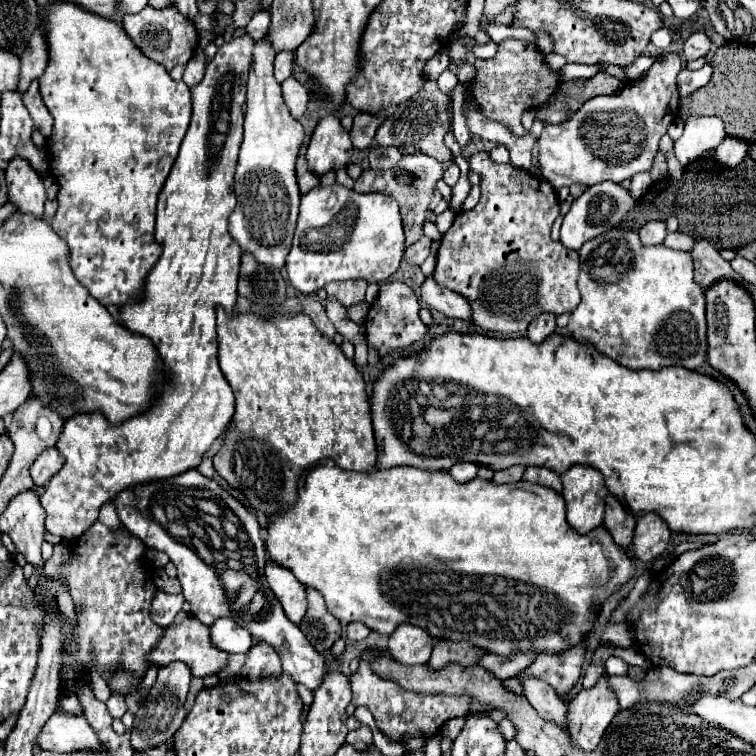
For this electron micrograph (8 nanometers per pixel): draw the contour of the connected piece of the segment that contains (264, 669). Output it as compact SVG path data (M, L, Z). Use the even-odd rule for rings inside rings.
M258 642L256 646L250 648L248 660L242 668L244 678L256 682L256 680L262 680L264 676L278 676L280 672L282 672L280 658L278 658L278 654L274 652L272 646Z

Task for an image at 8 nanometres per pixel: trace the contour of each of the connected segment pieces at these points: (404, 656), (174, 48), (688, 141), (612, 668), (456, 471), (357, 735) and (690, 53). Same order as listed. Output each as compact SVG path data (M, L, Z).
M400 624L400 628L396 628L396 632L388 640L390 656L404 666L426 664L430 660L432 646L434 638L412 624Z
M148 6L138 14L124 16L122 28L132 38L132 42L142 50L142 54L162 64L166 70L172 70L176 64L186 64L194 56L198 46L198 34L194 24L188 18L184 18L176 8L154 10Z
M716 116L688 118L684 122L684 134L674 142L674 154L682 166L700 158L704 150L718 148L726 140L724 122Z
M608 658L606 672L612 676L624 676L624 674L628 674L628 664L620 658Z
M468 462L456 464L456 466L450 468L450 474L458 482L470 482L470 480L474 480L476 478L476 472L478 472L478 466L476 464L468 464Z
M360 726L360 728L352 730L352 732L348 732L346 742L356 744L358 750L364 750L364 748L368 748L372 744L372 730L368 726Z
M694 30L684 42L684 56L686 60L698 60L708 54L710 46L712 46L710 38L702 30Z

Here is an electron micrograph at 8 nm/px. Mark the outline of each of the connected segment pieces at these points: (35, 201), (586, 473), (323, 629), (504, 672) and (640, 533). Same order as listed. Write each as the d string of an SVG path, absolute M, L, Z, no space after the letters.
M12 160L6 168L6 186L8 186L8 202L16 206L18 214L30 214L36 218L44 218L44 202L46 192L40 176L28 166L26 160Z
M582 464L572 466L562 474L562 484L568 524L580 534L600 526L604 518L604 498L608 494L602 472Z
M306 588L306 596L308 596L308 610L304 620L300 622L300 630L310 640L310 644L320 654L324 654L340 638L342 628L340 622L326 610L320 592L316 592L314 588Z
M516 652L516 654L508 656L508 658L496 656L496 654L484 654L478 660L478 664L482 668L486 668L488 672L492 672L496 678L506 680L506 678L516 676L518 672L522 672L526 666L530 666L534 658L536 658L534 654L520 654L520 652Z
M646 512L638 516L632 540L632 550L638 560L650 562L658 558L668 548L668 542L670 542L670 530L656 512Z

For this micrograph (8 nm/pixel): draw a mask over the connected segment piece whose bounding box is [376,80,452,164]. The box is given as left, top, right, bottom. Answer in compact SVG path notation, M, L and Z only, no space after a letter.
M426 80L424 88L416 96L412 96L410 100L406 100L400 106L392 106L392 108L386 110L388 118L378 128L376 142L380 146L400 146L400 144L406 142L404 138L416 138L416 142L412 146L404 148L402 154L424 152L424 154L440 160L440 164L448 164L452 160L452 152L442 142L444 132L448 130L448 112L446 112L446 108L448 108L448 98L438 90L436 82Z

